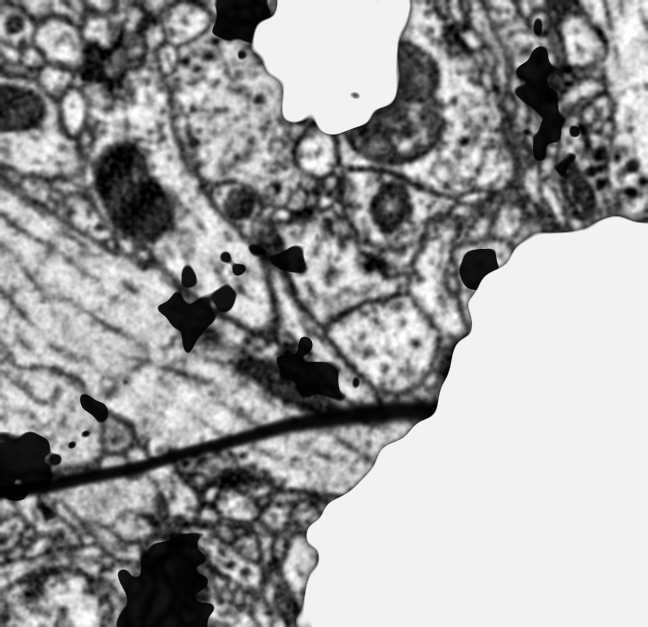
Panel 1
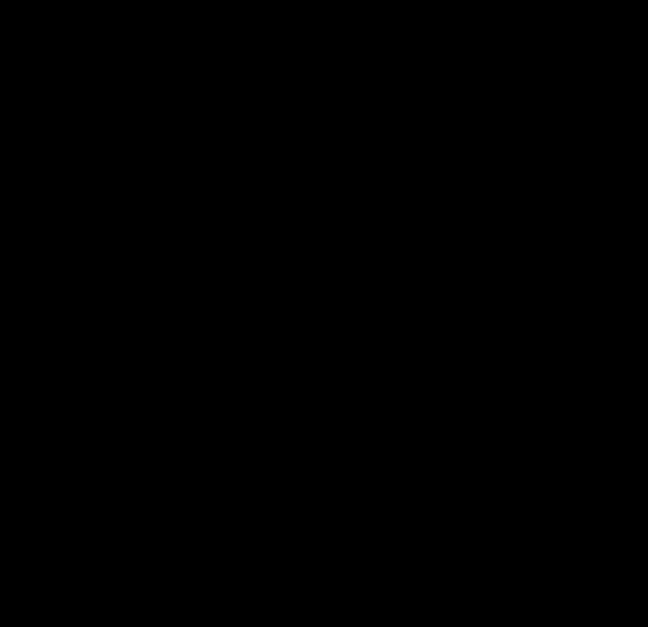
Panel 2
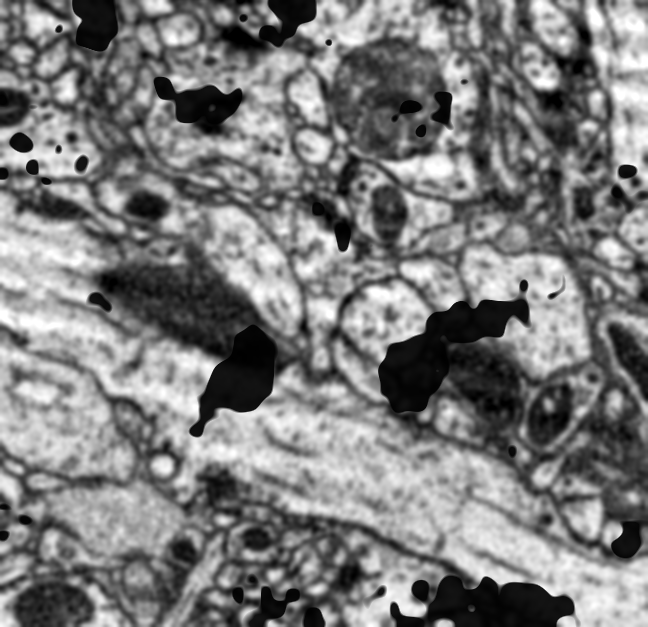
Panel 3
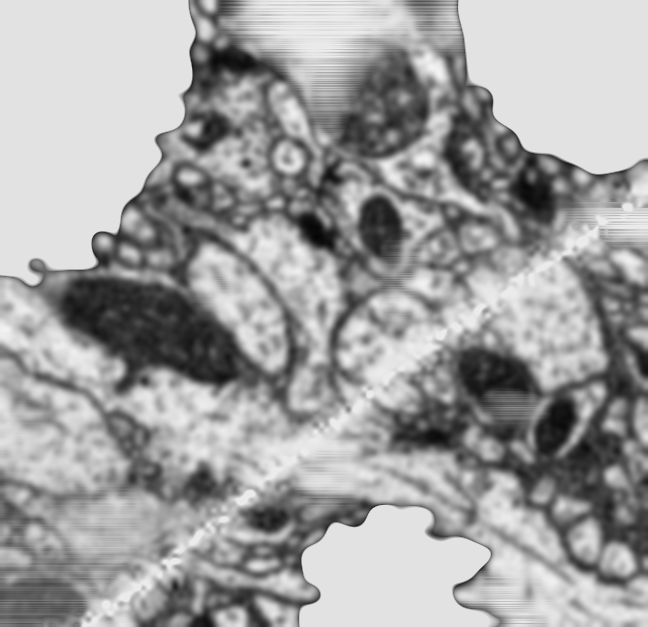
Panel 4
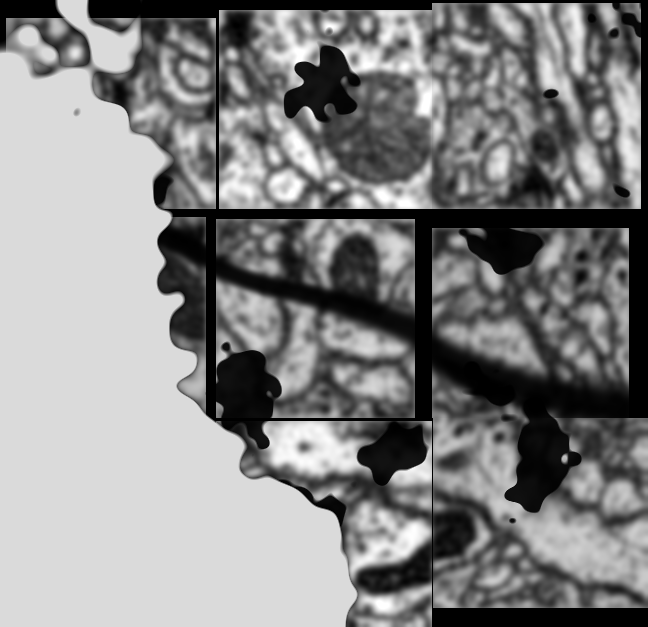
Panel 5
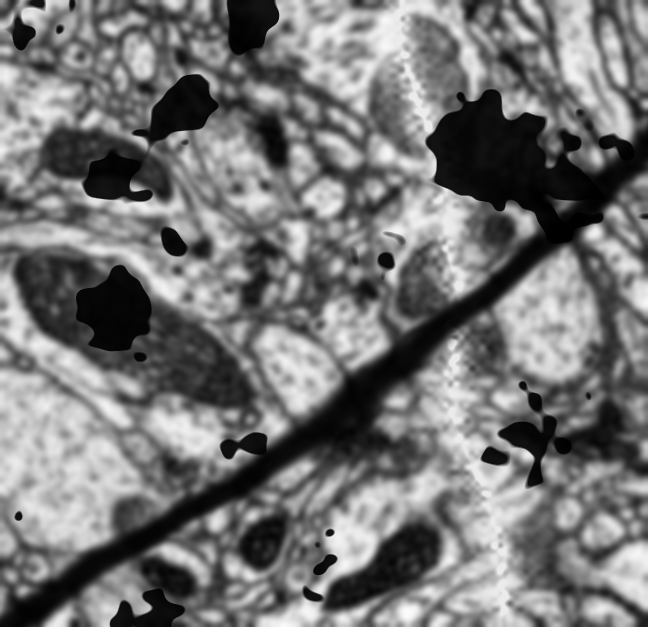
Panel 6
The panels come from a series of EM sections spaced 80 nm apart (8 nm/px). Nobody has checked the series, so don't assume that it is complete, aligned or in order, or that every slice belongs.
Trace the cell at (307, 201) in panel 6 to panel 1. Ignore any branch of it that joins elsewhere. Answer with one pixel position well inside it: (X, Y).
(317, 153)

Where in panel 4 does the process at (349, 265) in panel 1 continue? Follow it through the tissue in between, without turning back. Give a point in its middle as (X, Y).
(297, 255)

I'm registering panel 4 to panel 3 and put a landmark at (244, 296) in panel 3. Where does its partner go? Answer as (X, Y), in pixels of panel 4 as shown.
(219, 319)

